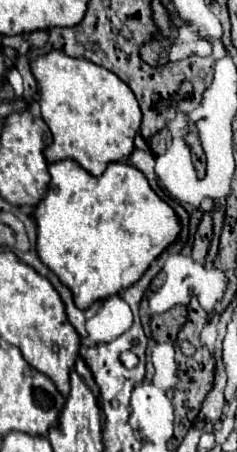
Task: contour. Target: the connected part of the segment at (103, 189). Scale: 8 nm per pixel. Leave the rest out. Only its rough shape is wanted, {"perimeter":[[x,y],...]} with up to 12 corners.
{"perimeter":[[52,163],[42,263],[76,307],[132,287],[182,231],[130,163]]}

